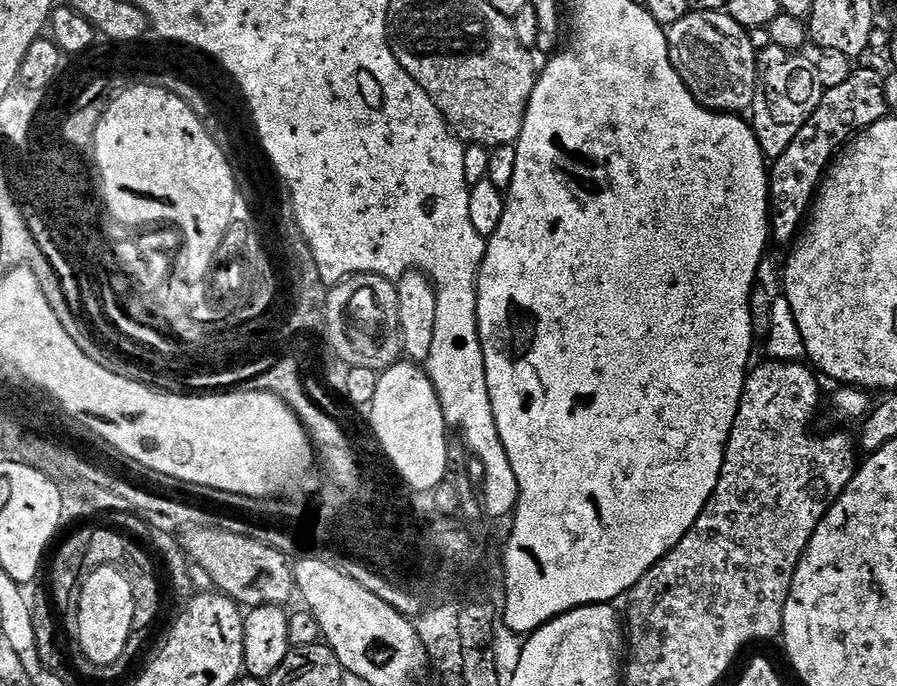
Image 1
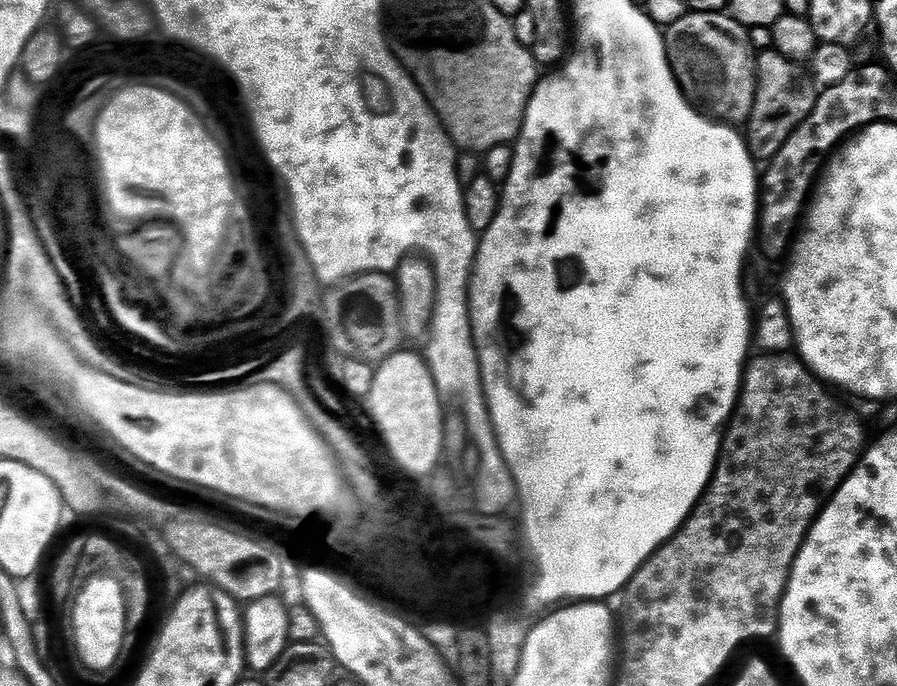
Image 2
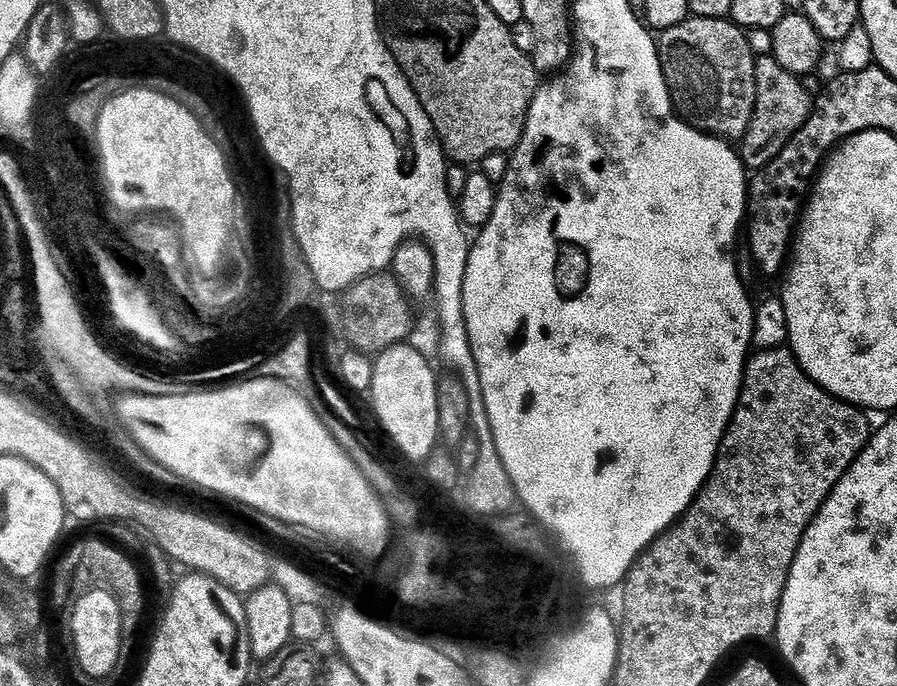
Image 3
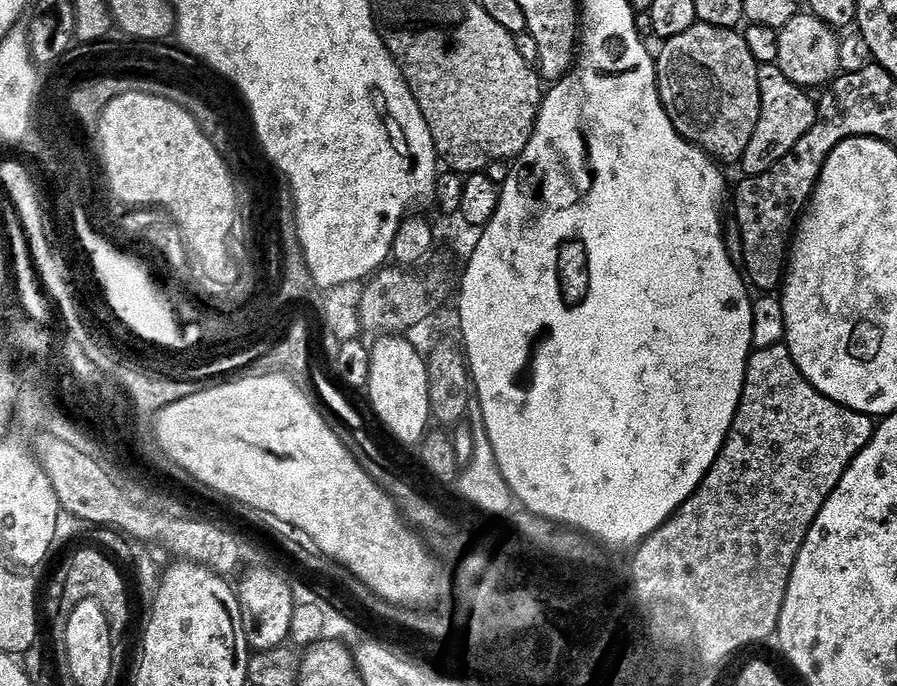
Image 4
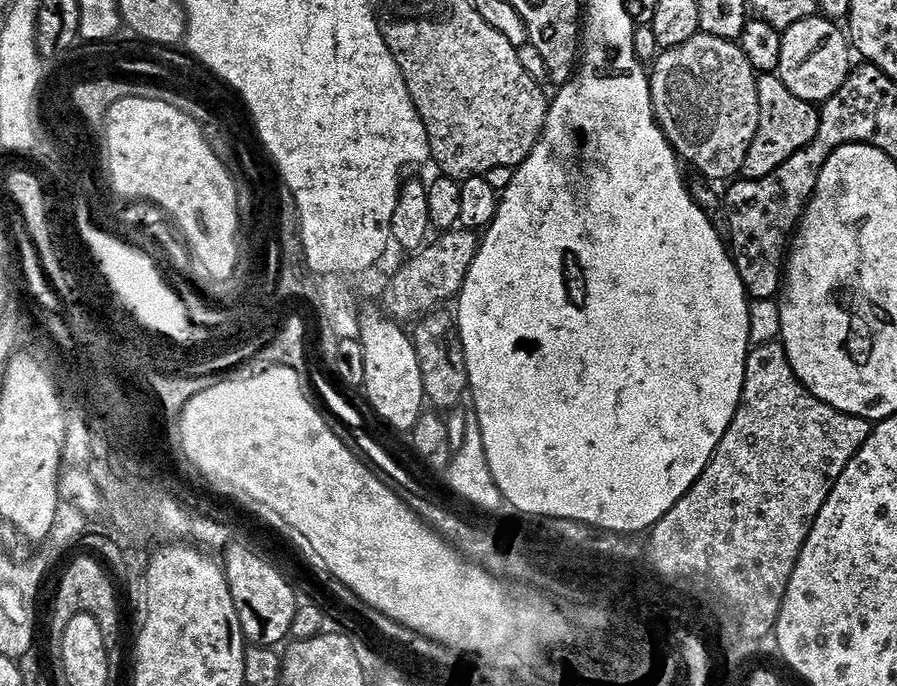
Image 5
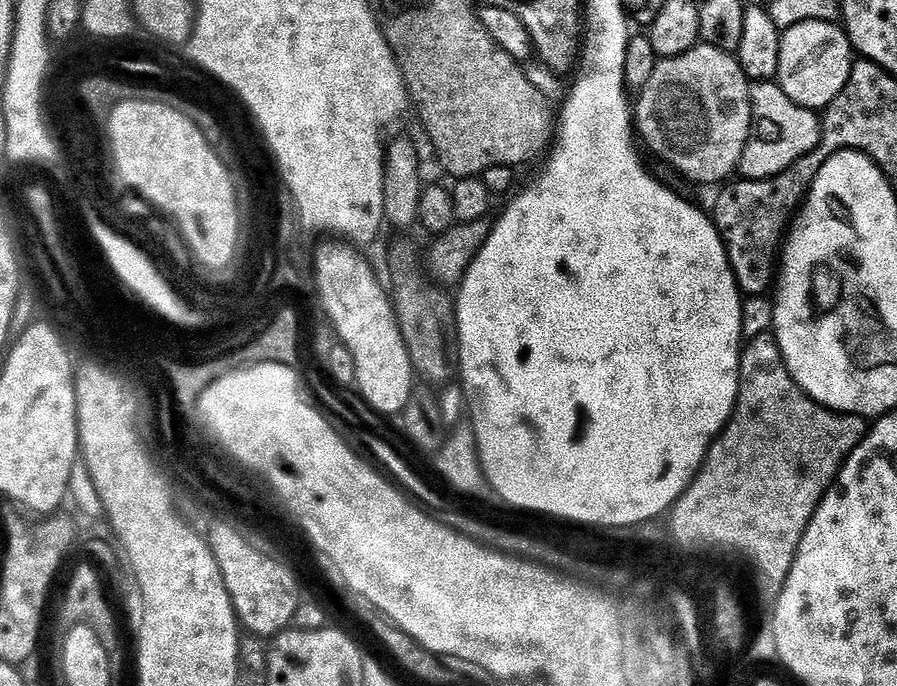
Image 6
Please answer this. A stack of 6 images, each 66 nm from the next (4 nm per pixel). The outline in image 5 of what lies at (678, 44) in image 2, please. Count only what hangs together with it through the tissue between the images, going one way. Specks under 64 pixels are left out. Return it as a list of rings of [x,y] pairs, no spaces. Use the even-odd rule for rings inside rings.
[[[700,32],[681,45],[663,49],[651,65],[650,79],[652,109],[660,110],[656,116],[662,116],[662,120],[656,121],[681,161],[709,182],[728,182],[739,177],[744,170],[746,154],[750,154],[750,142],[754,142],[754,134],[758,134],[760,121],[756,85],[758,73],[750,66],[750,58],[746,58],[743,47],[735,40],[714,38],[710,34]],[[682,102],[686,102],[686,108],[678,108]],[[678,110],[680,114],[682,110],[686,110],[686,116],[678,118]]]

